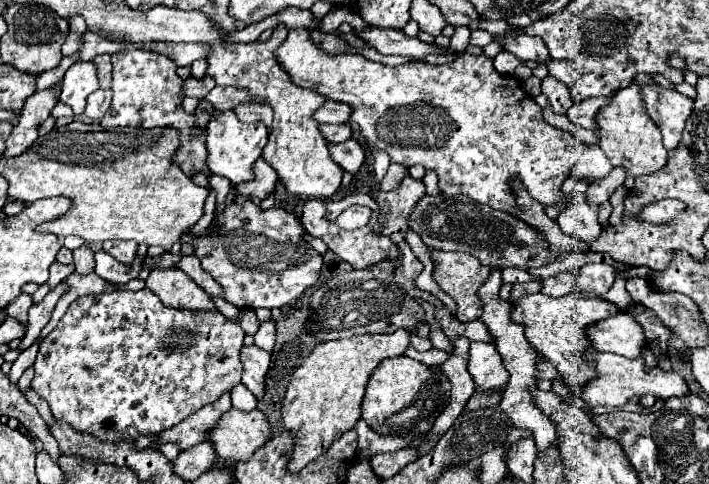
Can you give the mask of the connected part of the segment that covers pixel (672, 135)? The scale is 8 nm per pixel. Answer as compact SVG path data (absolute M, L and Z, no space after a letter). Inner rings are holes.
M642 86L642 94L650 118L664 136L664 148L676 148L676 144L680 144L684 124L692 114L692 98L660 86Z

